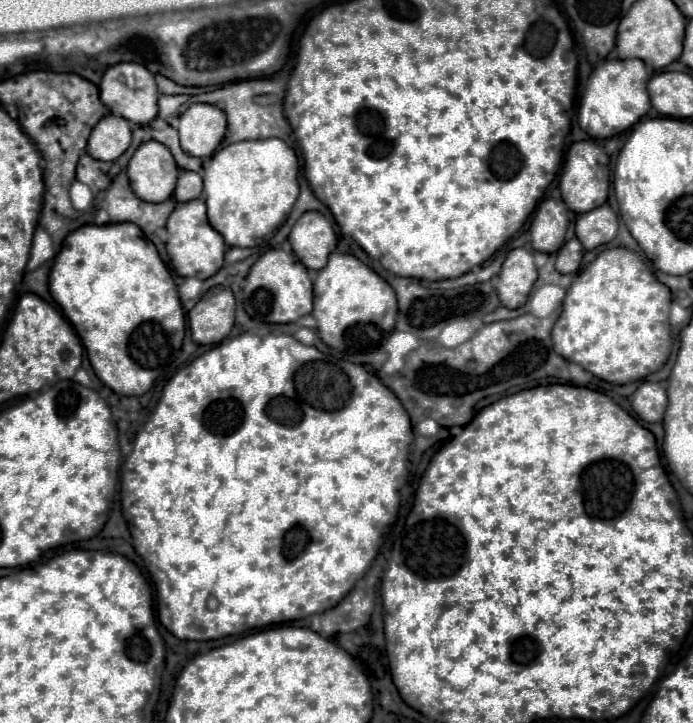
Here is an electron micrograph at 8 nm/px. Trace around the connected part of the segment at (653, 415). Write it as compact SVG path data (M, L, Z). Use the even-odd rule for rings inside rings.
M644 382L632 394L632 408L644 422L662 422L666 410L666 390L658 382Z

